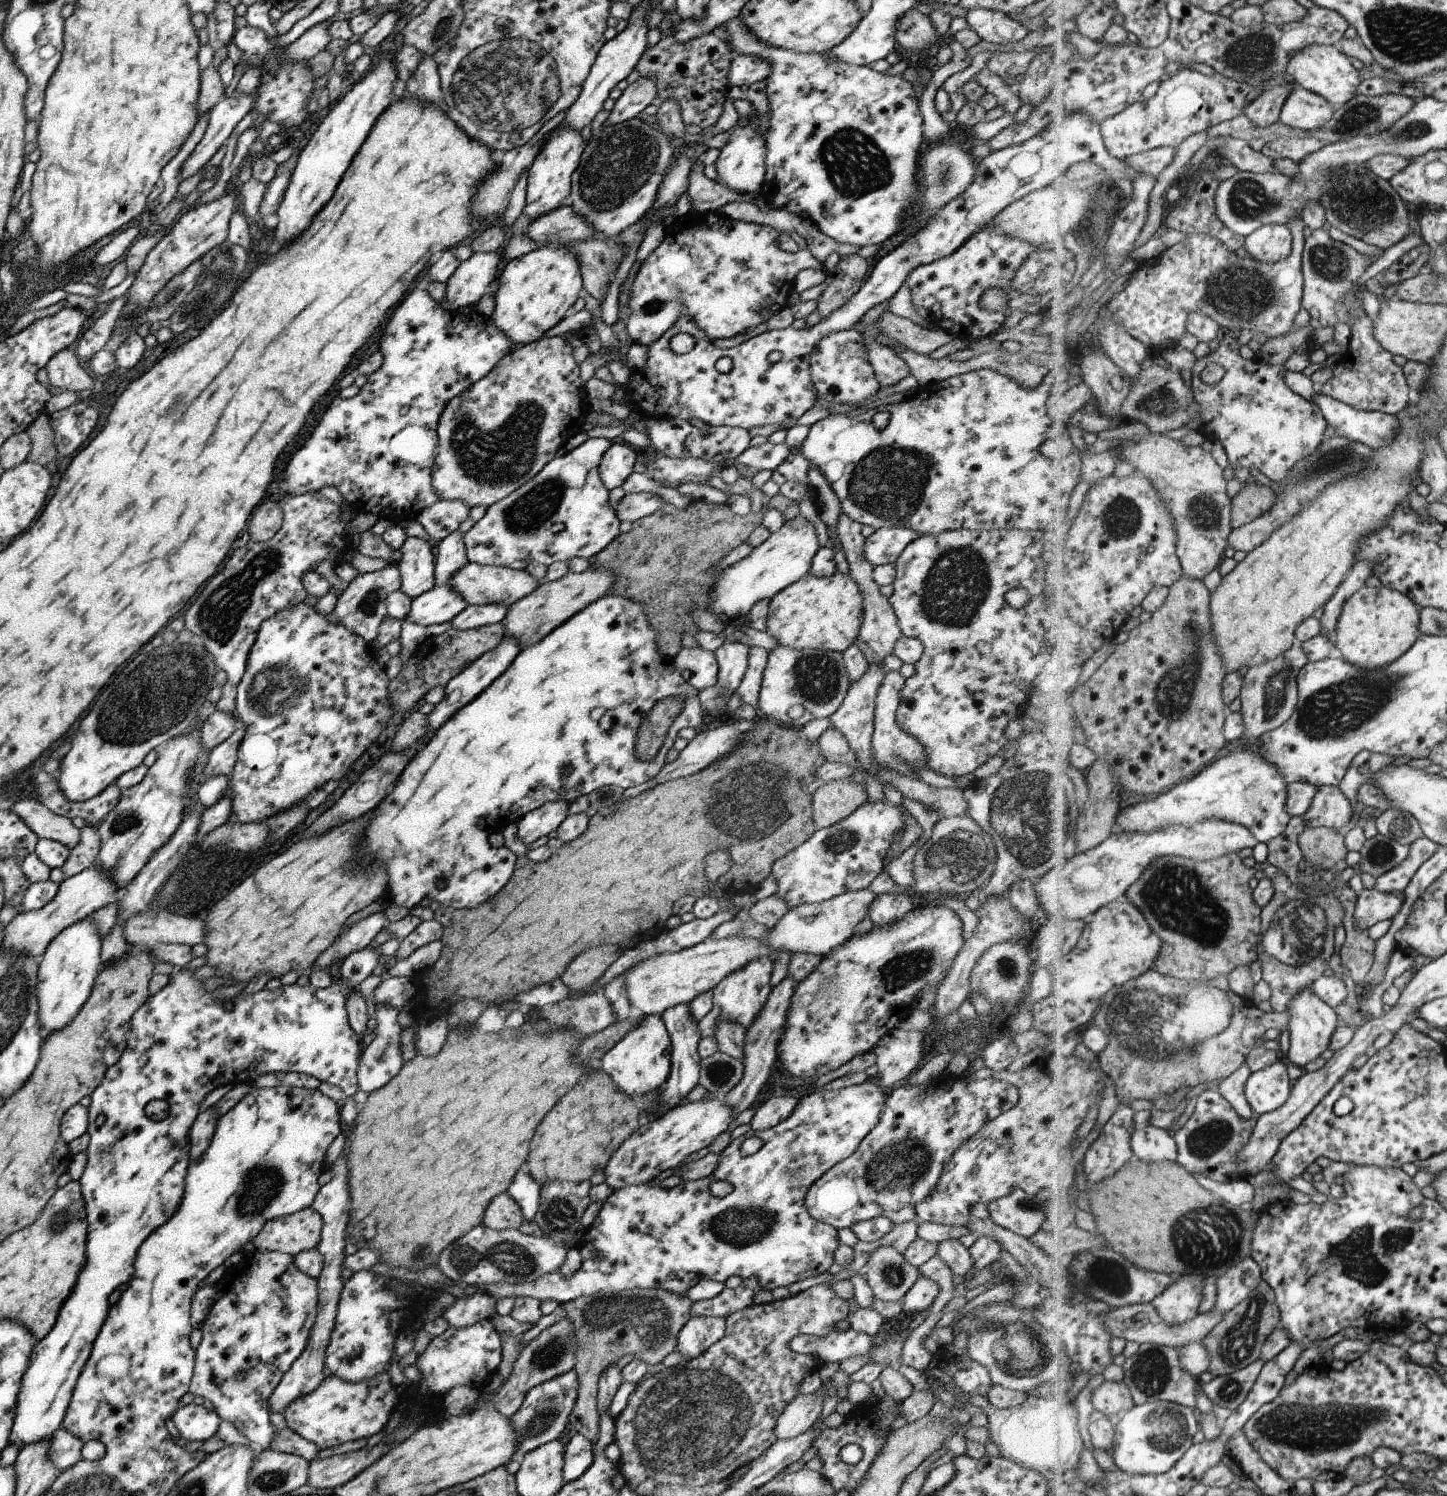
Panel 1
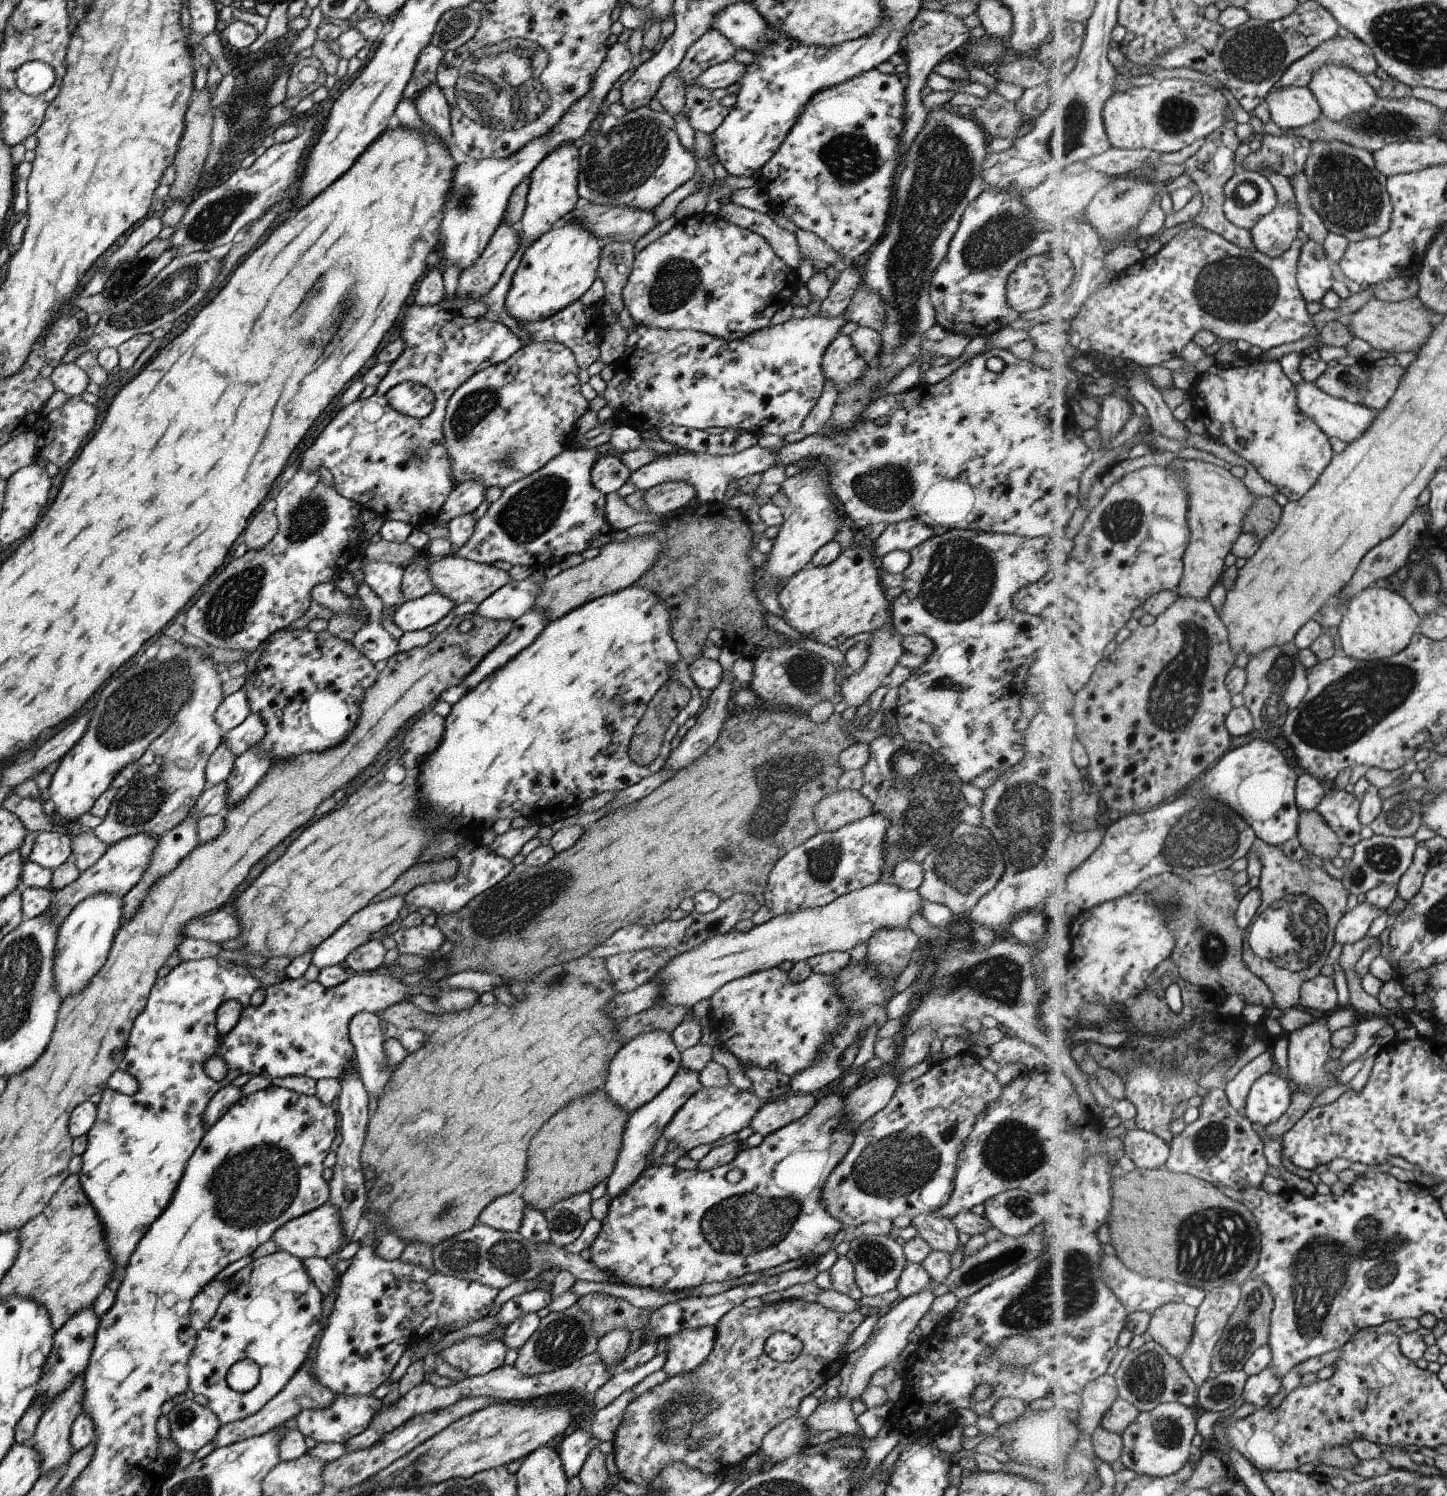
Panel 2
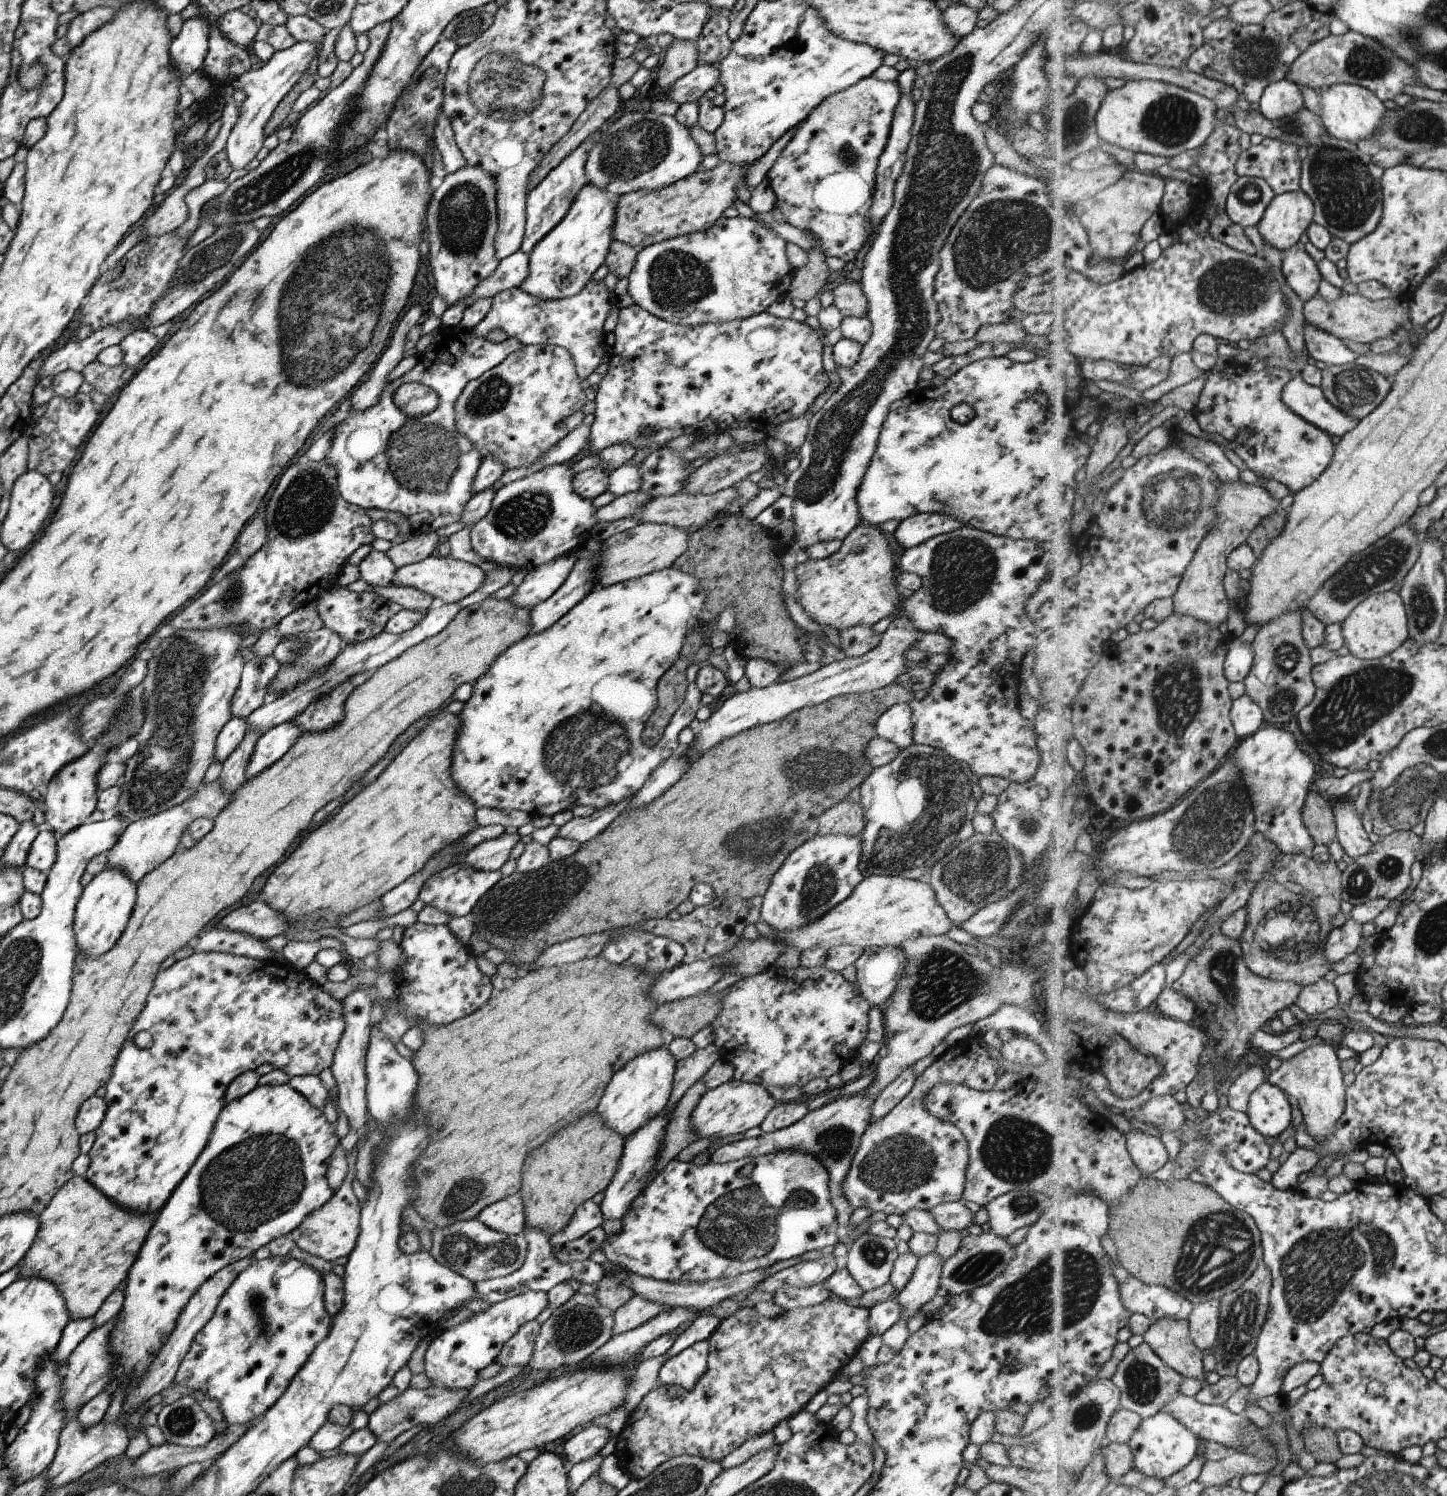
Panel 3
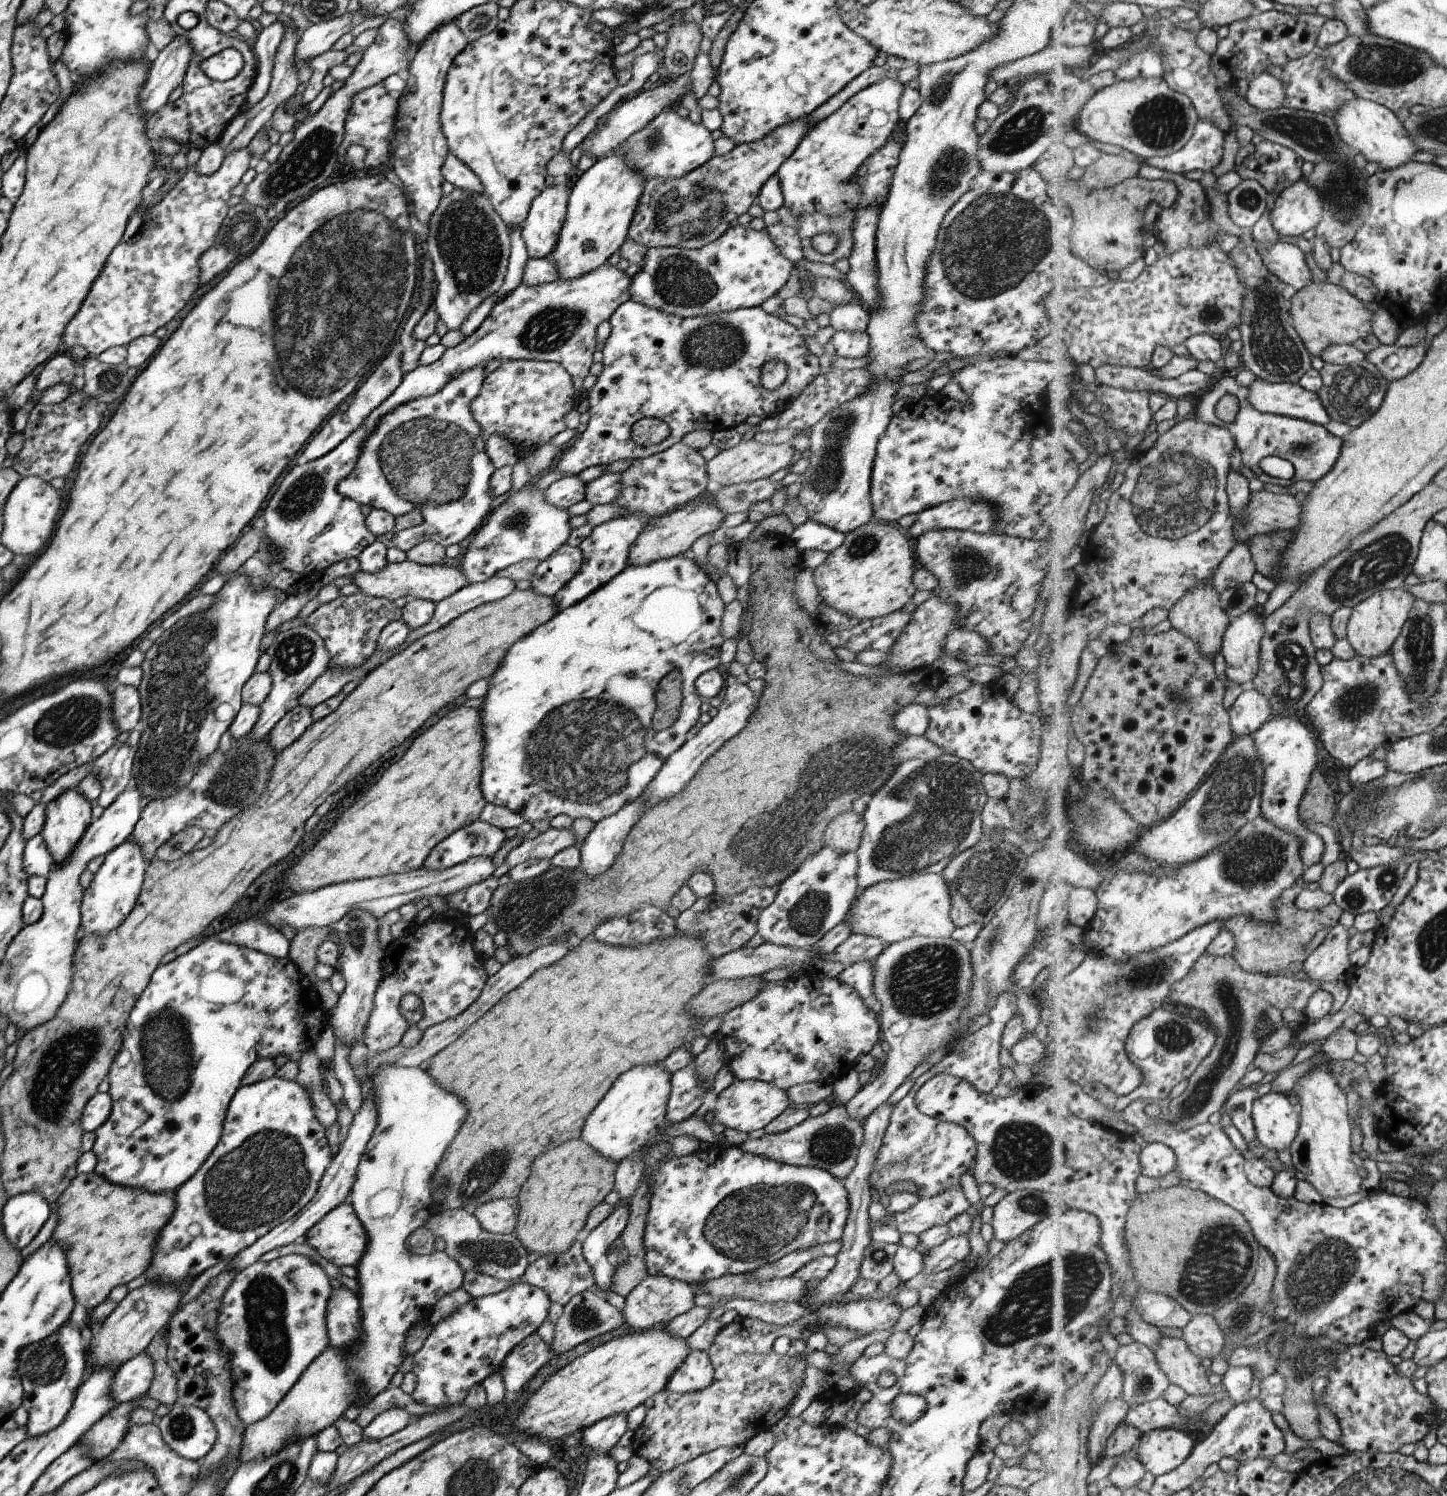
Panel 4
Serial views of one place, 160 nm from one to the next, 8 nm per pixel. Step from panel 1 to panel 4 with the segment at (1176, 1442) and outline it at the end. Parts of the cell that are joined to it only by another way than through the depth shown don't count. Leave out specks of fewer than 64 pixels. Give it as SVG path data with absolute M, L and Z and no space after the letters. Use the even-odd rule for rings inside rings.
M1160 1428L1142 1433L1137 1460L1156 1477L1179 1468L1195 1450L1195 1439L1181 1429Z

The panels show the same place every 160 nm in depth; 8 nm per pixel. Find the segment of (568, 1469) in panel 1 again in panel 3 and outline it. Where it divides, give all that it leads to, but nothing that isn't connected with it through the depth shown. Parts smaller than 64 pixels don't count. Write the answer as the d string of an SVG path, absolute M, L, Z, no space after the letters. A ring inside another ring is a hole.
M592 1423L587 1428L583 1428L581 1432L577 1432L575 1436L571 1436L563 1444L563 1454L567 1460L567 1467L598 1454L610 1437L611 1434L603 1426Z

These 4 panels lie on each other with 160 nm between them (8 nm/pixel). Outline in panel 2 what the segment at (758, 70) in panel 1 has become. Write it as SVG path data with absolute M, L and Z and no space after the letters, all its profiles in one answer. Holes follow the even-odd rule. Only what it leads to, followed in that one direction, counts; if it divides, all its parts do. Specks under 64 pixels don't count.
M731 58L729 61L717 64L707 68L701 72L693 84L699 86L701 90L724 89L731 84L736 84L737 80L741 78L741 74L745 74L745 65L737 60Z

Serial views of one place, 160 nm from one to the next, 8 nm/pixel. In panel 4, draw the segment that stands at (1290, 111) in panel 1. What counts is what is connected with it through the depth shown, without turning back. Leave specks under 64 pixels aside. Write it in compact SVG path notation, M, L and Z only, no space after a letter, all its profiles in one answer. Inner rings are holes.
M1263 73L1249 82L1246 98L1260 111L1280 109L1287 98L1285 83L1269 73Z

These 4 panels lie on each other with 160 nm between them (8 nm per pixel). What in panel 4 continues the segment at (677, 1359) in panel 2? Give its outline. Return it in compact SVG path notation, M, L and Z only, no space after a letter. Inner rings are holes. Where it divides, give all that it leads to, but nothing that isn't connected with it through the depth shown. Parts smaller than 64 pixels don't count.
M691 1349L680 1365L669 1375L664 1388L674 1393L694 1393L709 1386L713 1367L708 1352Z

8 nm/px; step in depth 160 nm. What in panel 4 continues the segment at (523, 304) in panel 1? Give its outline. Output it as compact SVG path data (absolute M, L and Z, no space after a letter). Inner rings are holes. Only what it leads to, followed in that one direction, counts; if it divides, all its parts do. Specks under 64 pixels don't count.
M619 153L597 159L571 184L566 213L557 242L545 257L552 261L557 280L569 282L605 264L607 258L618 250L625 240L645 177L631 171Z

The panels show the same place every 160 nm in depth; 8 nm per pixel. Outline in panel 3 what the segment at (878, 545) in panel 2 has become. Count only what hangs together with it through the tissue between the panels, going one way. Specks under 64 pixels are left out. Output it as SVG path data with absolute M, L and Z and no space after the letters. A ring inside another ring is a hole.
M920 513L905 519L897 528L890 539L898 551L918 546L939 534L953 532L963 524L957 518L945 514Z

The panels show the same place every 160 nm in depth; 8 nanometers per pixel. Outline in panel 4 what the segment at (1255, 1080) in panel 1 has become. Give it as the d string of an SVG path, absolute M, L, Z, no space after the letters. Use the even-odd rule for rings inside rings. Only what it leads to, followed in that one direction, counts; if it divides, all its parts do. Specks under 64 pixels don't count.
M1272 1090L1259 1097L1252 1113L1257 1137L1263 1144L1277 1152L1290 1148L1298 1135L1301 1117L1287 1094Z

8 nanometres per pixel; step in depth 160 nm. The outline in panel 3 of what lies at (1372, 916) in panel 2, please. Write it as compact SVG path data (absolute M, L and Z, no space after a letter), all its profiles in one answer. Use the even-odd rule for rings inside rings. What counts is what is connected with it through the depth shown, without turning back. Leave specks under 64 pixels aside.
M1351 918L1342 927L1333 930L1333 934L1329 936L1329 942L1325 944L1325 958L1329 964L1343 960L1362 946L1363 926L1361 922Z

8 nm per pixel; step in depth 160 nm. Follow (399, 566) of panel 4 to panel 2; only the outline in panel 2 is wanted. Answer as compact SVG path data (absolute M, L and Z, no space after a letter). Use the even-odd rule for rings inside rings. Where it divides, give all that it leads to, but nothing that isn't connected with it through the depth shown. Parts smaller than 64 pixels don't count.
M446 555L441 560L429 563L427 560L427 578L433 584L433 591L441 596L445 596L447 600L451 600L453 604L460 605L465 602L471 604L480 604L504 586L508 584L509 574L503 570L497 570L495 566L484 563L477 563L456 557L455 555Z

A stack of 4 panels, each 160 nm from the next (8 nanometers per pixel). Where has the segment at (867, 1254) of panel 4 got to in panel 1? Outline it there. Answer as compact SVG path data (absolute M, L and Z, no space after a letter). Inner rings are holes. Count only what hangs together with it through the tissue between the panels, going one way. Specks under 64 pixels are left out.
M891 1246L873 1248L862 1275L872 1297L879 1301L902 1301L903 1294L920 1276L918 1268Z

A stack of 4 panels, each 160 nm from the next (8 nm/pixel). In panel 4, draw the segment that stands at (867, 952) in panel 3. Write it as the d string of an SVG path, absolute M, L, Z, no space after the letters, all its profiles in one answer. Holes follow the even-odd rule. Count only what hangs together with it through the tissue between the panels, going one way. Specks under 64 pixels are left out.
M874 960L859 961L845 967L837 978L848 984L861 997L863 1004L877 1015L881 1005L875 998L873 986Z

